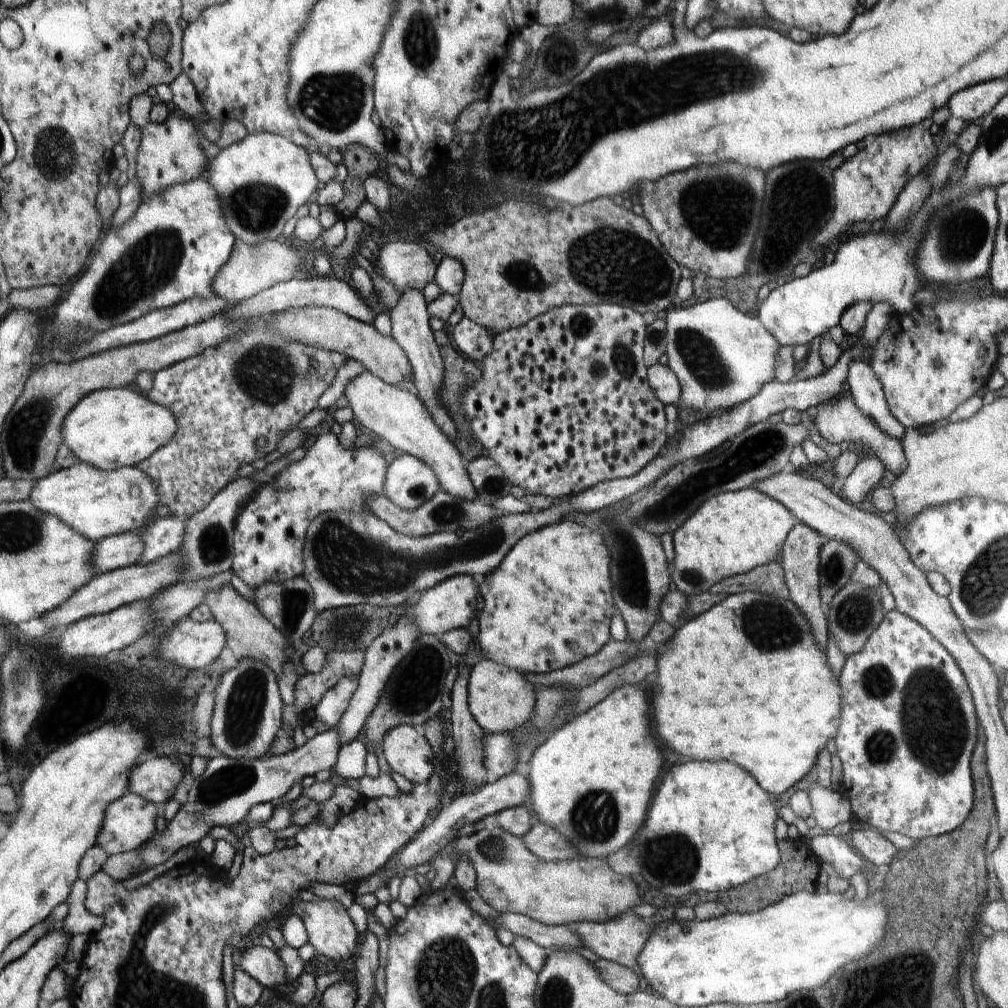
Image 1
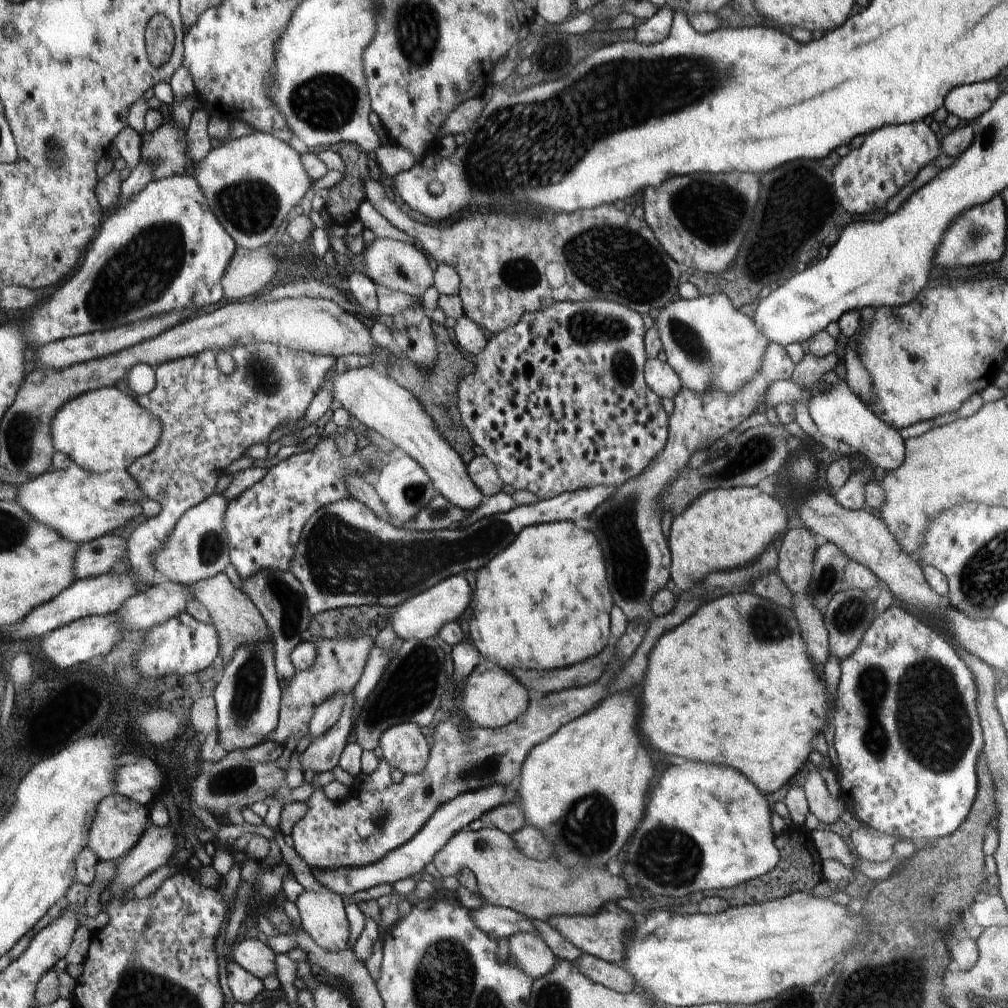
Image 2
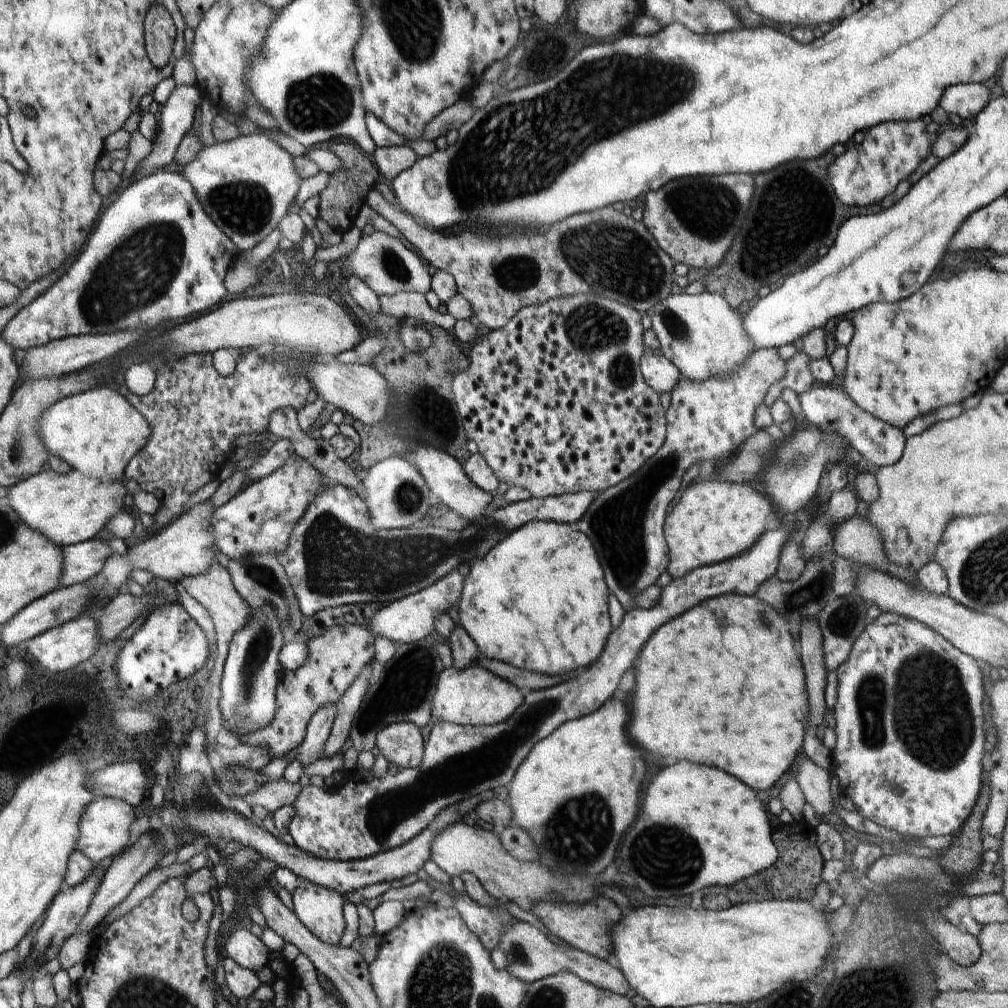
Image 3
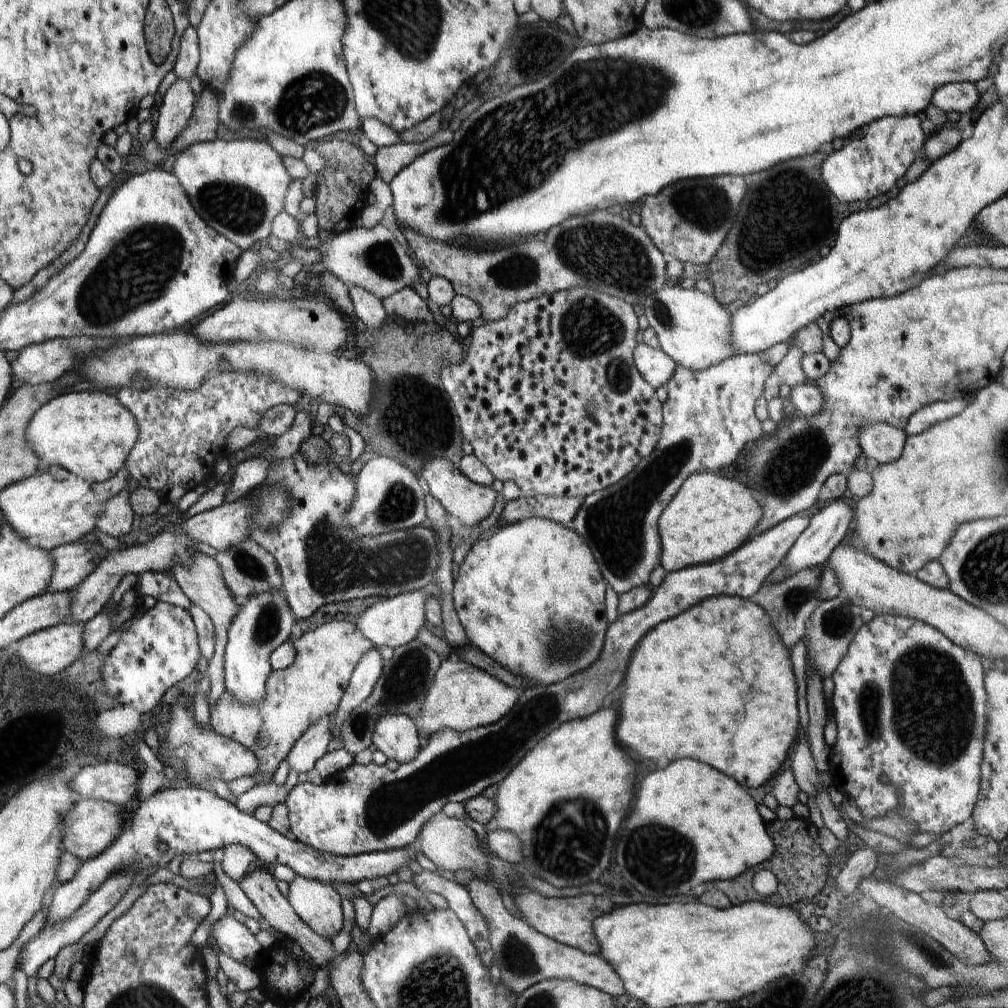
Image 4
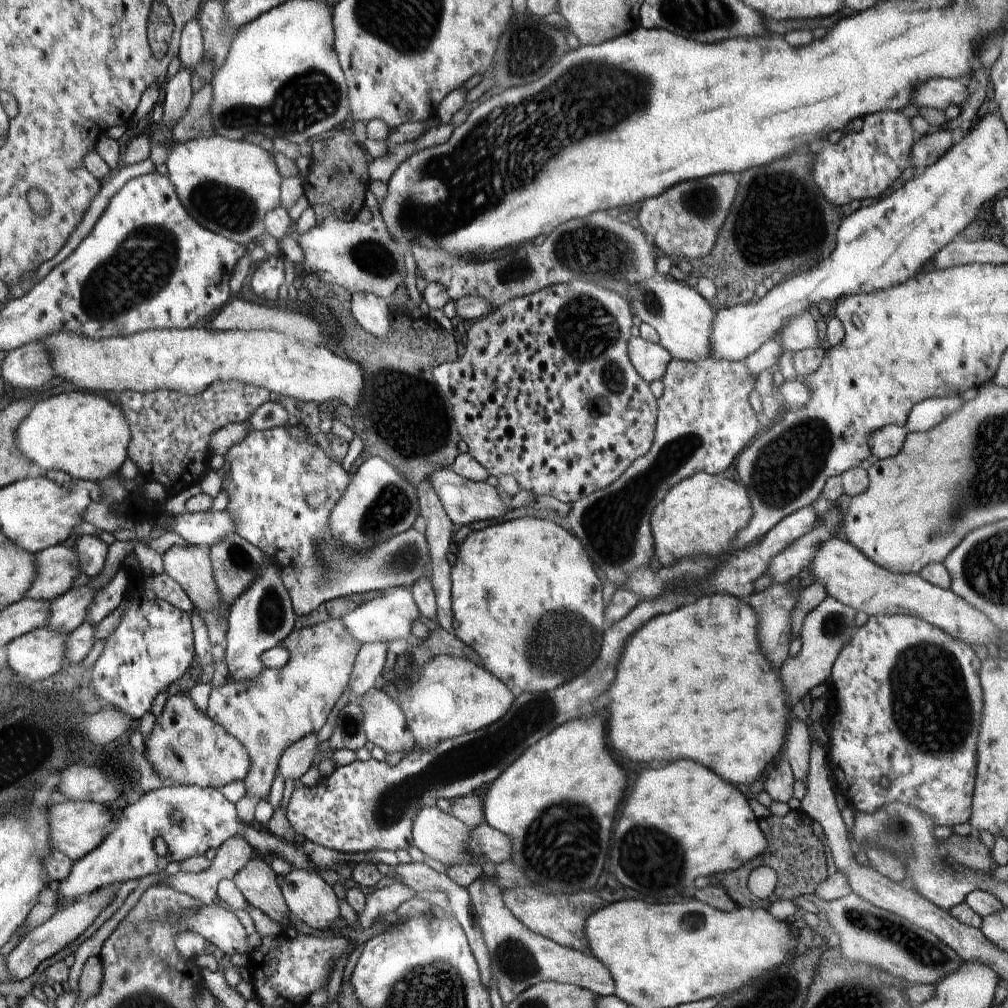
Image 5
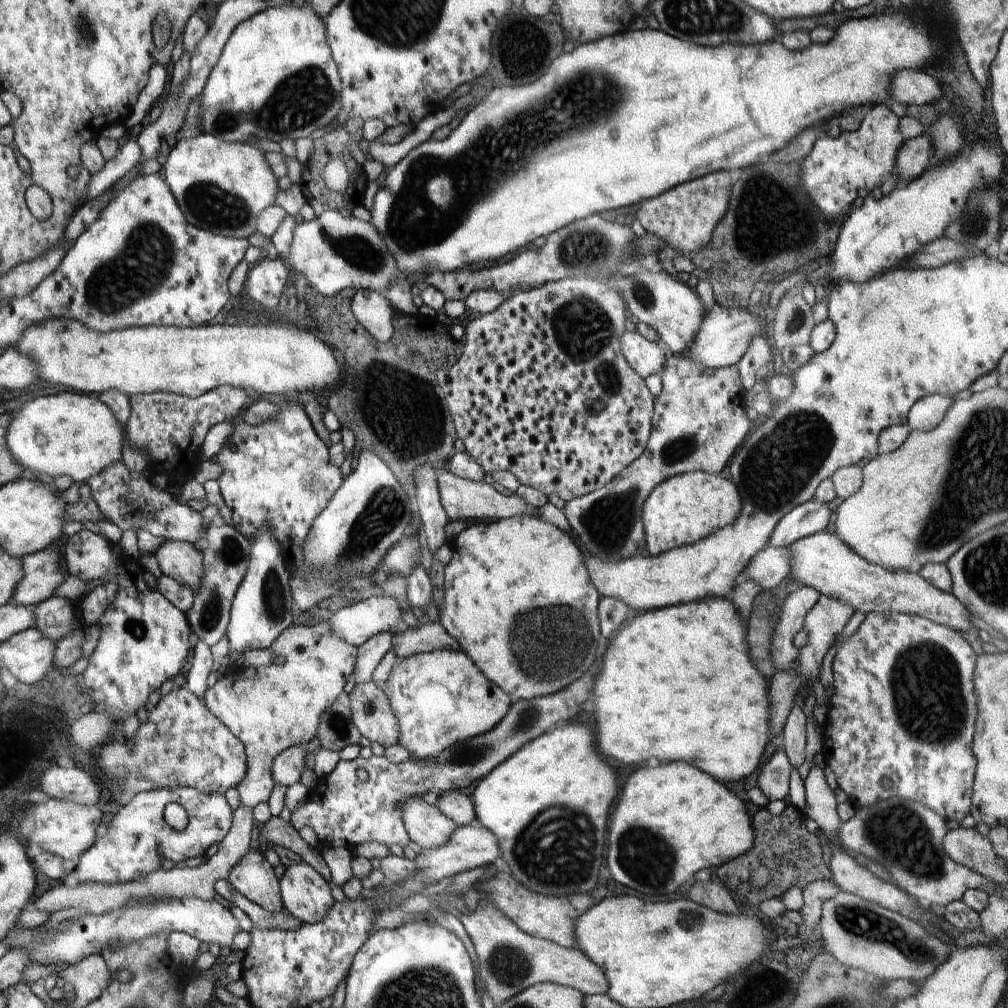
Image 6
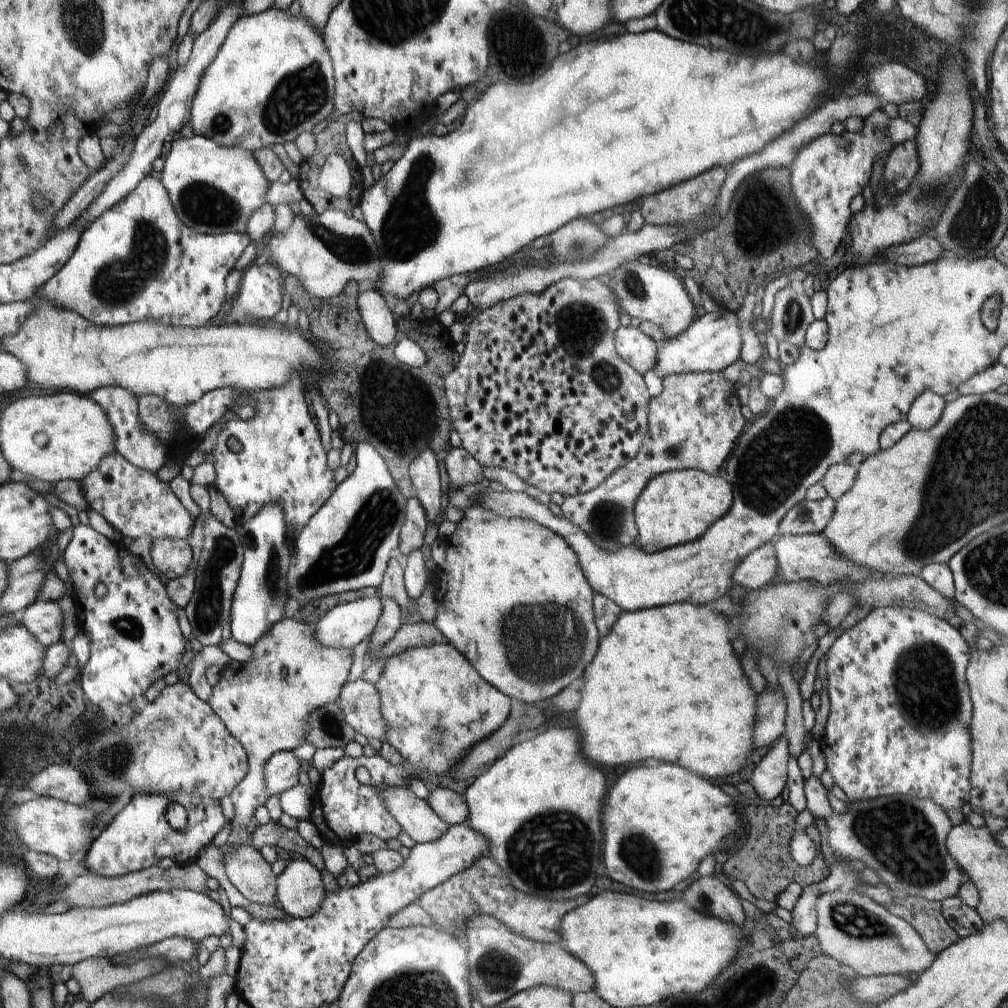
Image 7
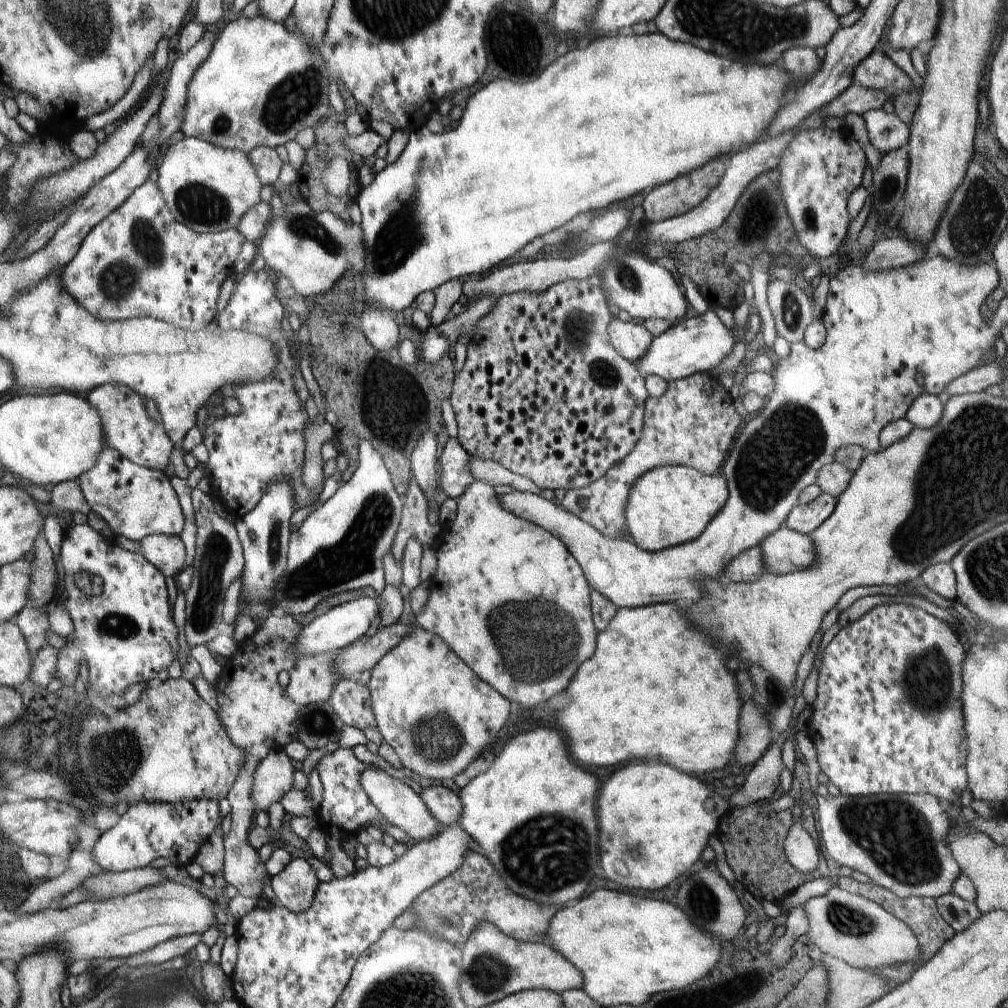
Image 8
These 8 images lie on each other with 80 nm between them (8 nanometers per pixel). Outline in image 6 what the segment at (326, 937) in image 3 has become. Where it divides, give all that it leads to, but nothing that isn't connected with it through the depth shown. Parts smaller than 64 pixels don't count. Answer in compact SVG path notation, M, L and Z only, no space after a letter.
M304 862L286 868L279 889L285 912L302 923L313 925L324 920L335 903L327 880Z

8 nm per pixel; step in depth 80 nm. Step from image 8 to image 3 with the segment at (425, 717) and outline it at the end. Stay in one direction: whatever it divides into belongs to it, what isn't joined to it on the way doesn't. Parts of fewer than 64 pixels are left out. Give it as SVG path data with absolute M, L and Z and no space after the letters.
M475 665L458 670L456 666L452 666L443 668L439 673L430 714L434 723L444 720L458 726L496 725L516 712L516 708L522 704L523 696L524 693L518 688L488 672L486 668Z

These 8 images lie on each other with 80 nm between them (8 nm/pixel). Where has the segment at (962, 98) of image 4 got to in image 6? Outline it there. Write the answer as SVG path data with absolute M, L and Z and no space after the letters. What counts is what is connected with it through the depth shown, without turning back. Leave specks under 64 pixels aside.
M900 70L900 74L894 76L894 84L891 86L891 98L900 104L920 105L938 102L944 96L944 88L940 88L938 80L914 70Z

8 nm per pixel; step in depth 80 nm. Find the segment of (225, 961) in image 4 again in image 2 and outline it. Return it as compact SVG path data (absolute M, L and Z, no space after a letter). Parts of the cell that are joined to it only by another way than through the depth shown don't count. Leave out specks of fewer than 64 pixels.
M231 960L226 964L228 985L236 1003L250 1004L261 998L264 989L263 982L250 972L241 968L235 961Z

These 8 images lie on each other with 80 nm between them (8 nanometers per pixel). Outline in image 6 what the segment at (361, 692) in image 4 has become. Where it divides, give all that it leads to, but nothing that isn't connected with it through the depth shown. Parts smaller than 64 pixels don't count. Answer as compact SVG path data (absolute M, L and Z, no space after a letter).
M380 633L357 647L353 670L356 685L372 681L372 672L376 670L376 666L392 648L392 636L391 633Z

